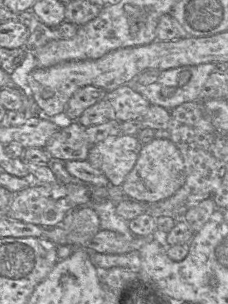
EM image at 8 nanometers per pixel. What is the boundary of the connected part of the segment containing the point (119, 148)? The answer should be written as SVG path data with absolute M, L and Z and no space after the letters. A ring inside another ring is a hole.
M121 133L92 145L87 160L104 173L111 185L121 187L134 167L142 146L137 136Z

